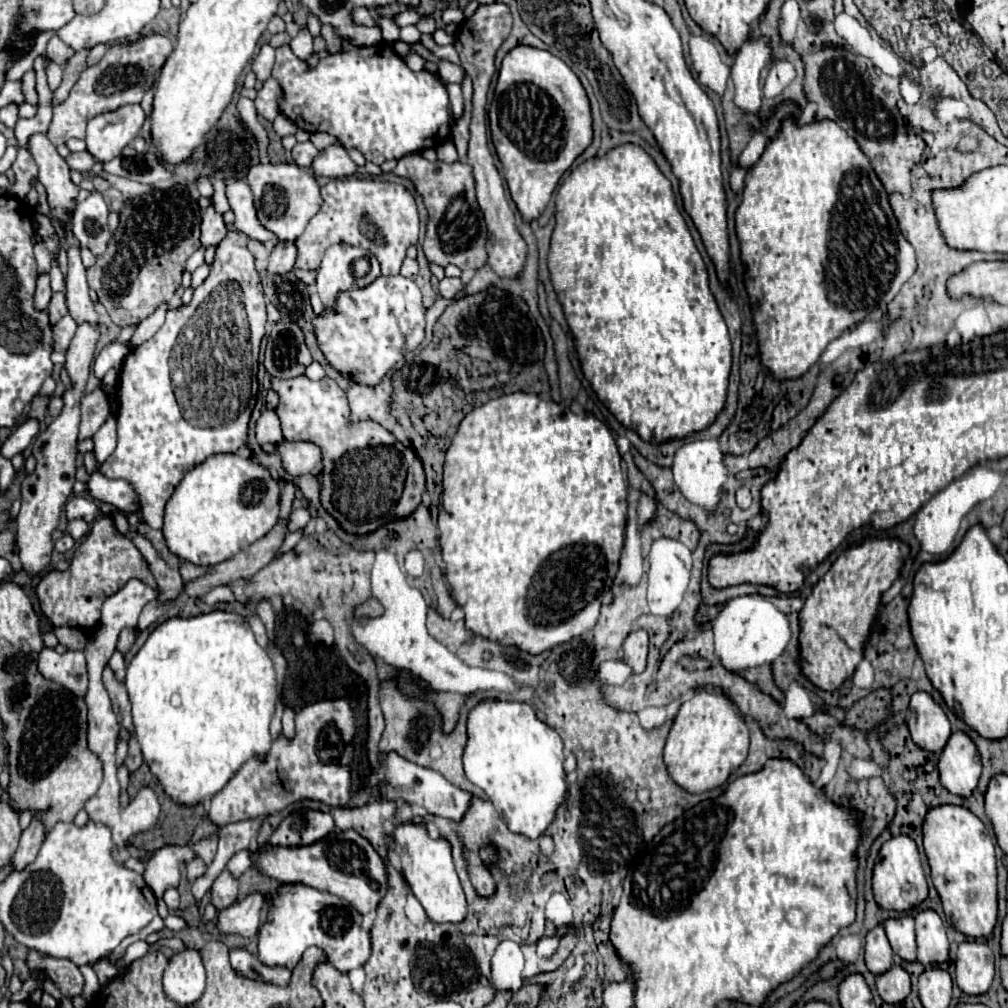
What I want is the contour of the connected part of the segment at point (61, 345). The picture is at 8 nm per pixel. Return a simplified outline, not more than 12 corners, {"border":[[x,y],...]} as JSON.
{"border":[[66,314],[54,328],[54,350],[68,350],[76,322]]}

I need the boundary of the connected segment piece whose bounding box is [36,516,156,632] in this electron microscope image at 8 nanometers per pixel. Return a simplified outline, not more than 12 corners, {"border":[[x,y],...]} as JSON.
{"border":[[102,516],[68,570],[36,594],[54,626],[94,632],[106,596],[156,588],[132,540]]}

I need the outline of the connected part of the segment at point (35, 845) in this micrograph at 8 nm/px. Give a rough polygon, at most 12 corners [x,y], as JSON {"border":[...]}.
{"border":[[34,816],[20,836],[12,858],[14,870],[34,862],[42,842],[44,826]]}

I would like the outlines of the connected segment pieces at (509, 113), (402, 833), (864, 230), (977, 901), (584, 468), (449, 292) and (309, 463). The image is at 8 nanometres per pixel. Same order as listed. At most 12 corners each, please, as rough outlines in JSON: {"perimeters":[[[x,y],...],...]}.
{"perimeters":[[[520,44],[490,130],[530,222],[592,142],[578,76]],[[400,824],[394,852],[430,922],[468,908],[448,840]],[[790,118],[736,234],[760,360],[800,378],[914,274],[866,154]],[[968,808],[922,824],[932,884],[950,924],[996,924],[996,854]],[[514,392],[444,460],[468,630],[594,628],[628,500],[604,422]],[[460,278],[440,280],[440,296],[452,300],[466,284]],[[310,442],[276,446],[290,476],[320,474],[320,452]]]}

